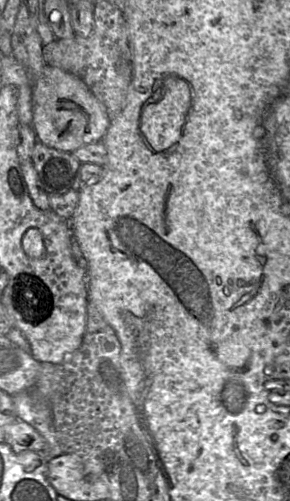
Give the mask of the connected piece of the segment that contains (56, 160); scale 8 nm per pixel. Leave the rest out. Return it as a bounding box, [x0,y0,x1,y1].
[32,141,80,195]

